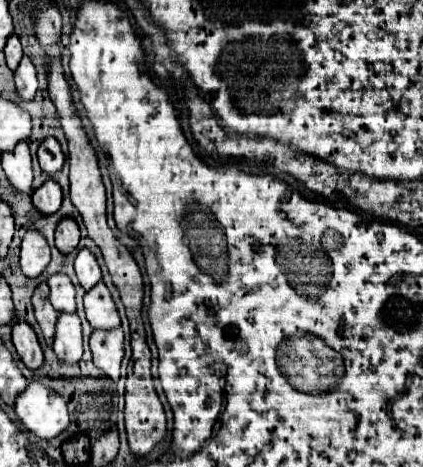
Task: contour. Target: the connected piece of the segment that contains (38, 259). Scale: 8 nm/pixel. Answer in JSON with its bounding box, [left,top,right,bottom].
[20,232,50,278]

